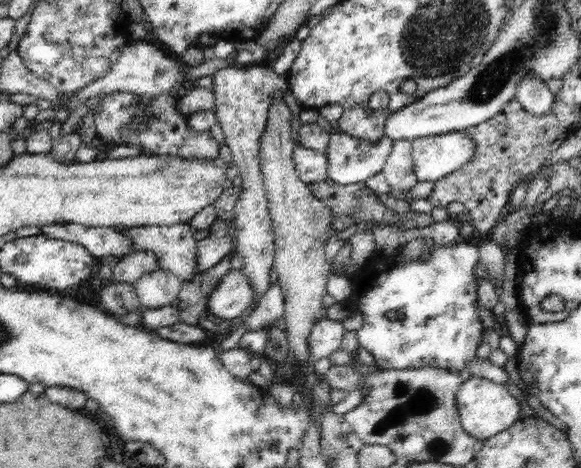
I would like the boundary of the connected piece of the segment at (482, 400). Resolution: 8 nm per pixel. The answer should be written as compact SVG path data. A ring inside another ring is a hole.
M469 378L461 384L456 395L461 425L463 425L465 432L476 440L485 441L522 418L520 398L511 394L506 386L494 384L485 378Z

